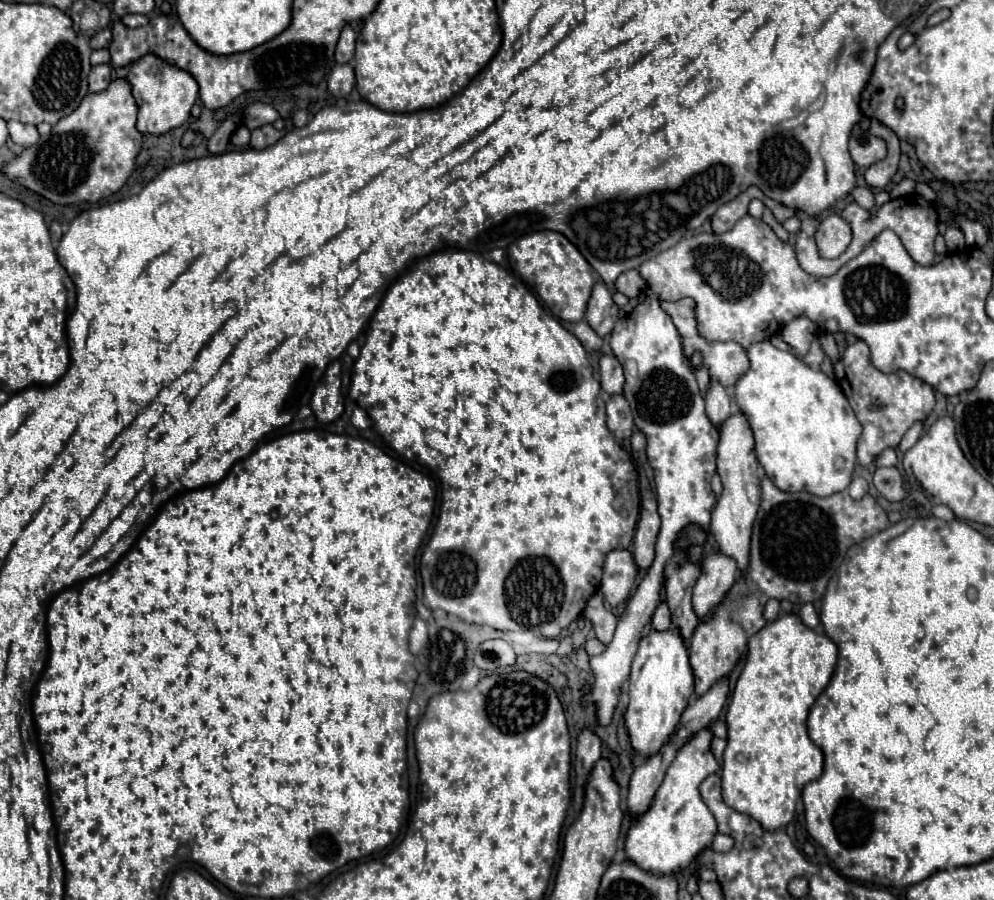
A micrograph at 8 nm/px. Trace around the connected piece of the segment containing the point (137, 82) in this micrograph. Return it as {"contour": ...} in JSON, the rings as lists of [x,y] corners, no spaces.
{"contour":[[[146,55],[140,61],[136,61],[130,67],[126,81],[130,83],[132,97],[138,105],[136,129],[142,135],[164,135],[170,129],[180,127],[188,121],[190,109],[198,99],[198,83],[194,81],[194,77],[182,69],[168,65],[156,55]]]}

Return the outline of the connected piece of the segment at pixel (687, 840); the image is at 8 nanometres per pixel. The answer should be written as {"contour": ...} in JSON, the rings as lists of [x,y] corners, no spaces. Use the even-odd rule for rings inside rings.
{"contour":[[[702,729],[694,735],[690,743],[686,743],[676,753],[676,759],[668,767],[666,777],[654,795],[652,805],[648,807],[648,811],[636,815],[626,833],[626,861],[638,865],[640,869],[652,875],[674,875],[686,869],[698,857],[698,853],[712,843],[714,833],[718,831],[716,819],[700,797],[700,783],[708,775],[718,773],[720,769],[718,761],[710,751],[710,741],[712,733],[708,729]]]}

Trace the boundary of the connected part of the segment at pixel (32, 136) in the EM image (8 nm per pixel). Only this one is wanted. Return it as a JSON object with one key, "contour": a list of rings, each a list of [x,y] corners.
{"contour":[[[8,121],[8,131],[10,131],[10,137],[16,145],[34,145],[38,141],[38,129],[34,125],[24,125],[20,121]]]}

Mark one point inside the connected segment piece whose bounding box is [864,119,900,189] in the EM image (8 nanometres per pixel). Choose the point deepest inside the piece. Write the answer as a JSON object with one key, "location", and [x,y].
{"location":[877,175]}

